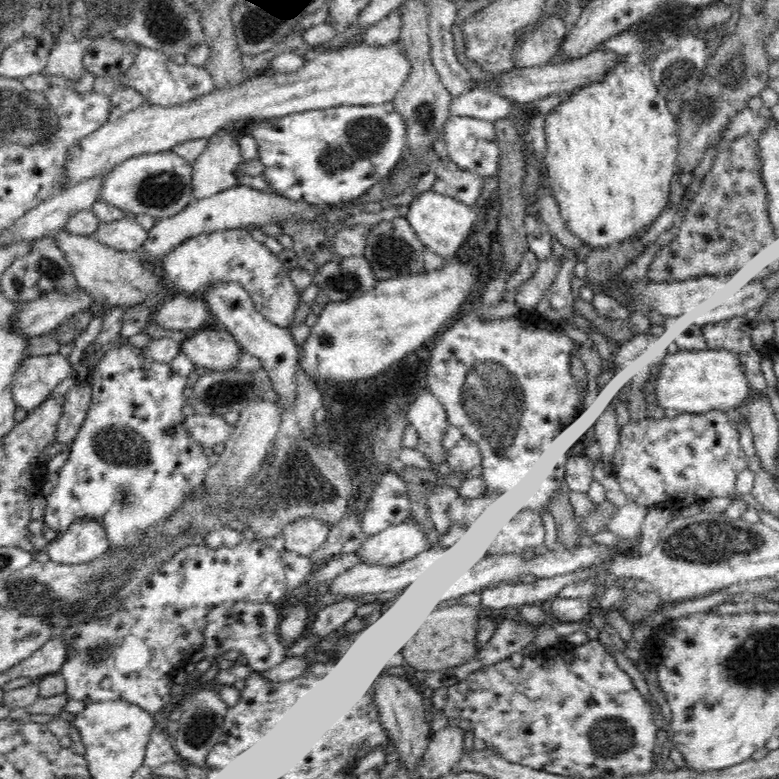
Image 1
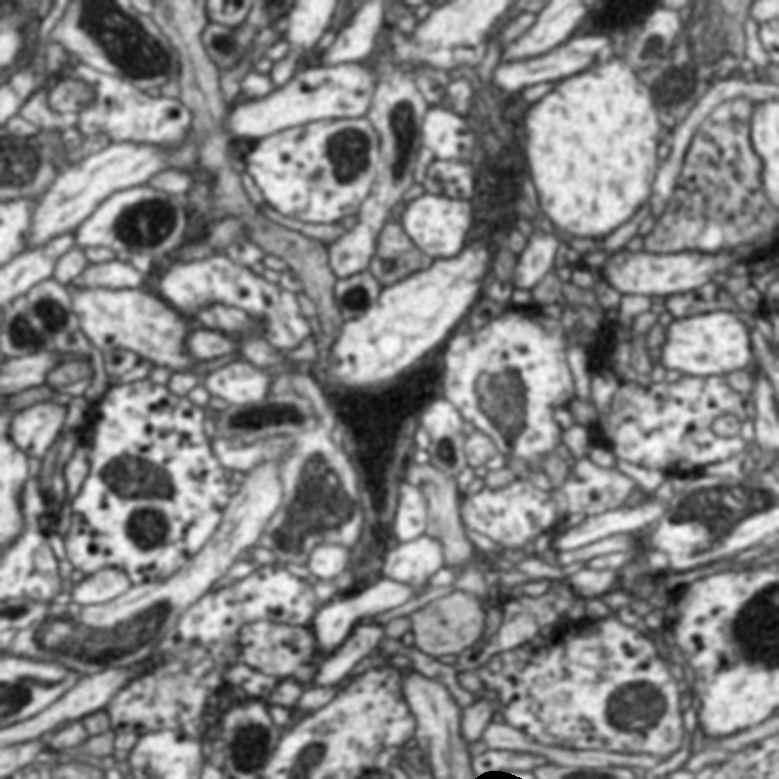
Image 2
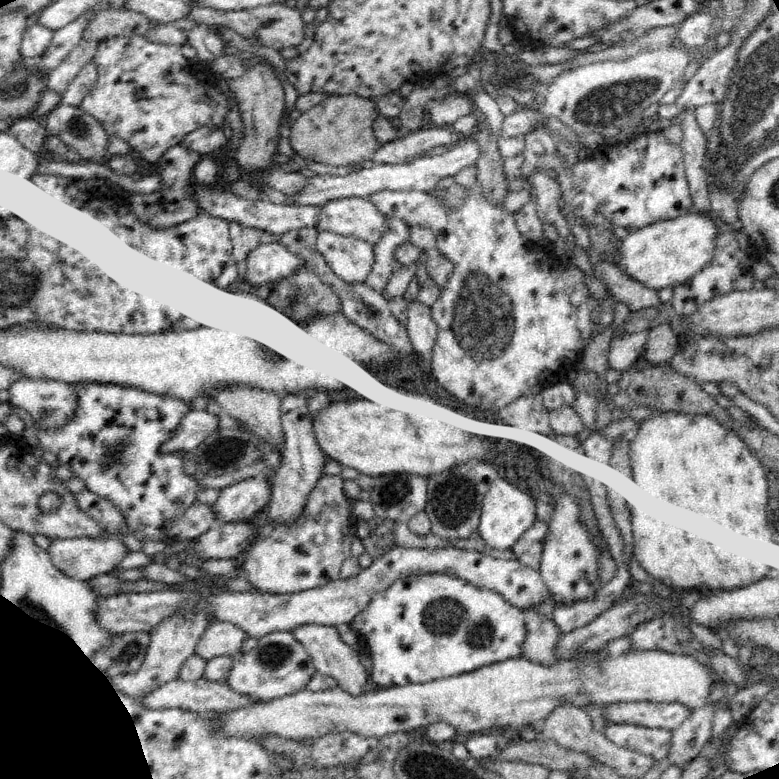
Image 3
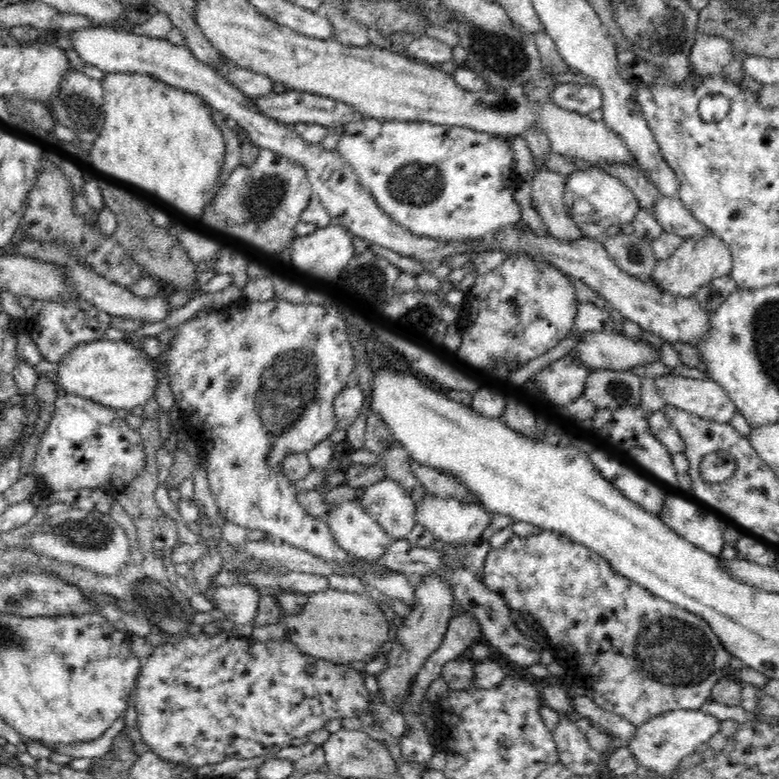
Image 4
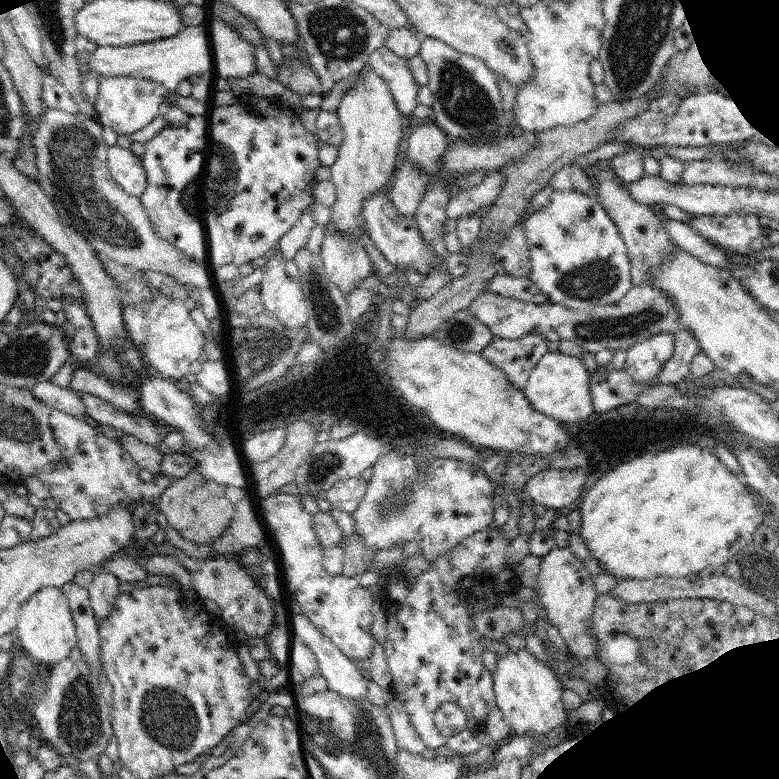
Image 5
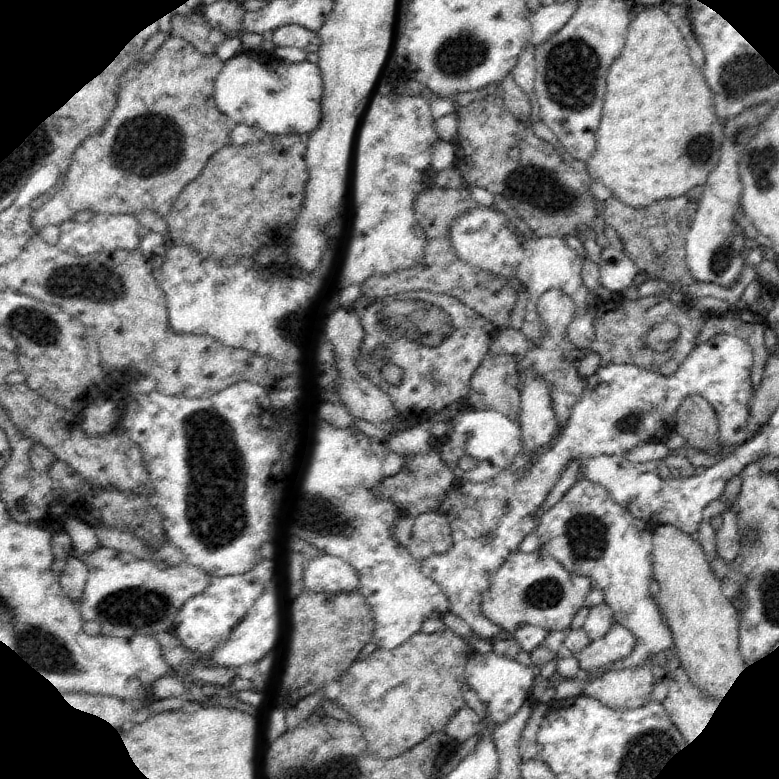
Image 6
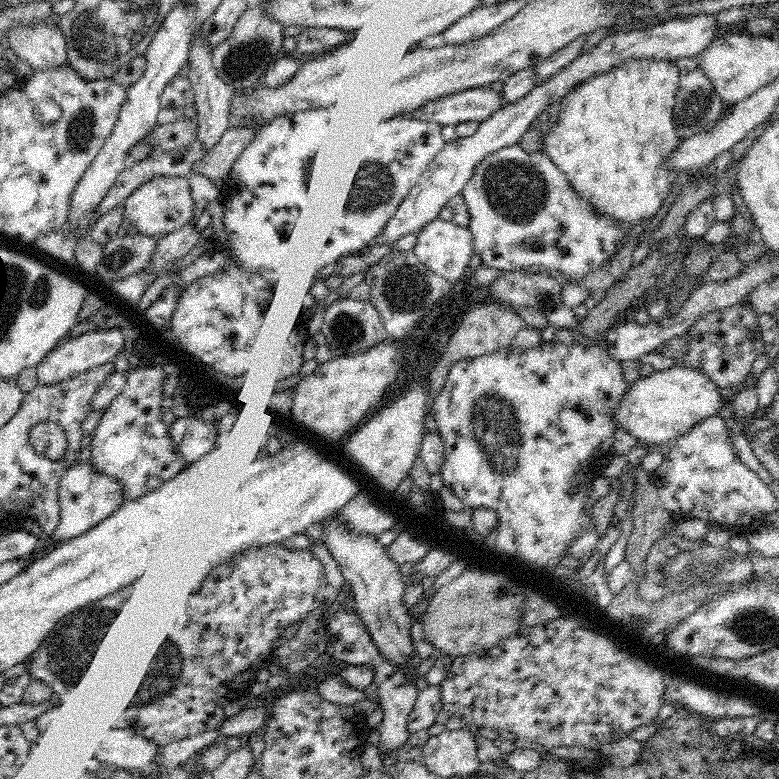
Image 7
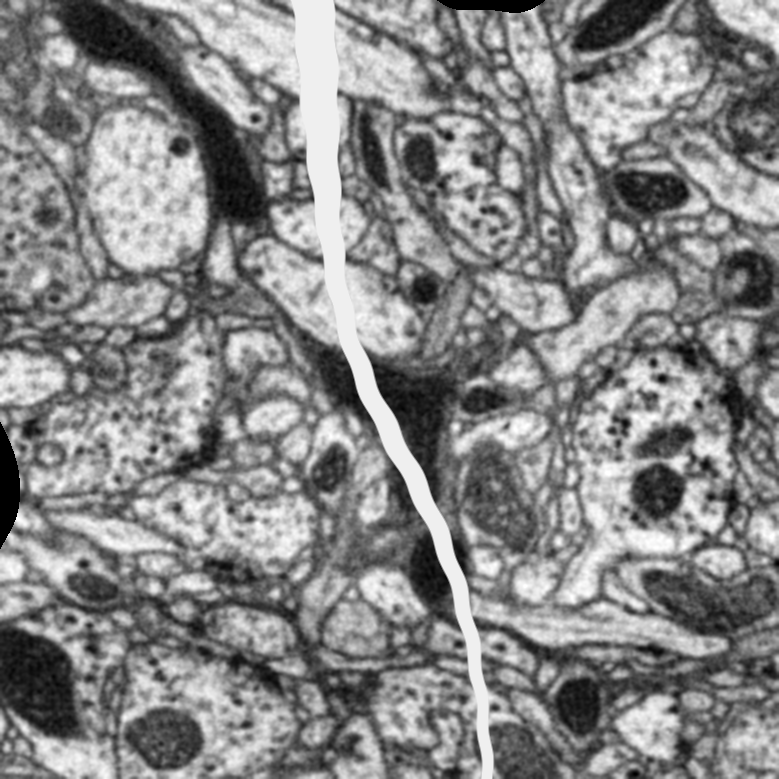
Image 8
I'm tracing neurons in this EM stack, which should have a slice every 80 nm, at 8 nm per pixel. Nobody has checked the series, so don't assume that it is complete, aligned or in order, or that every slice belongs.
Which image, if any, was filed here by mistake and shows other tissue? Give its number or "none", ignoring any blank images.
6

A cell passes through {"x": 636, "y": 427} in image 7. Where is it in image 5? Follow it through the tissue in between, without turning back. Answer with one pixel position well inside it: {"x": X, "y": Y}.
{"x": 527, "y": 692}

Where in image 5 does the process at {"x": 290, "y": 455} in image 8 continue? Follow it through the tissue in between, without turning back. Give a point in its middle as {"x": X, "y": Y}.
{"x": 346, "y": 496}

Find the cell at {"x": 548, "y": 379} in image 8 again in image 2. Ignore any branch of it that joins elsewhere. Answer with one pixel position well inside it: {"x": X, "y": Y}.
{"x": 127, "y": 319}

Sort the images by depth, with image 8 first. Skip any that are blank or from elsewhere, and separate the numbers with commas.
8, 5, 2, 1, 3, 4, 7

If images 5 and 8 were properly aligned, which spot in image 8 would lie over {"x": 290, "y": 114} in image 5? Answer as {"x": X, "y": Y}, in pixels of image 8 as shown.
{"x": 690, "y": 359}

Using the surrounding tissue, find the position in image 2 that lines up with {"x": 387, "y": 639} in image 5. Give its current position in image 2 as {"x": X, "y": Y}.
{"x": 629, "y": 454}

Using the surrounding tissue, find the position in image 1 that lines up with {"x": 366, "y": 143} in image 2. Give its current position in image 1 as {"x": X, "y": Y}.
{"x": 384, "y": 134}

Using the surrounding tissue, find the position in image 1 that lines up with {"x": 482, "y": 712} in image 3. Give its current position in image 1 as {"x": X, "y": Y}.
{"x": 341, "y": 64}

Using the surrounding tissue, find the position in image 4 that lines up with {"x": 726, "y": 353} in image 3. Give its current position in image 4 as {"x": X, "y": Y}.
{"x": 86, "y": 256}

